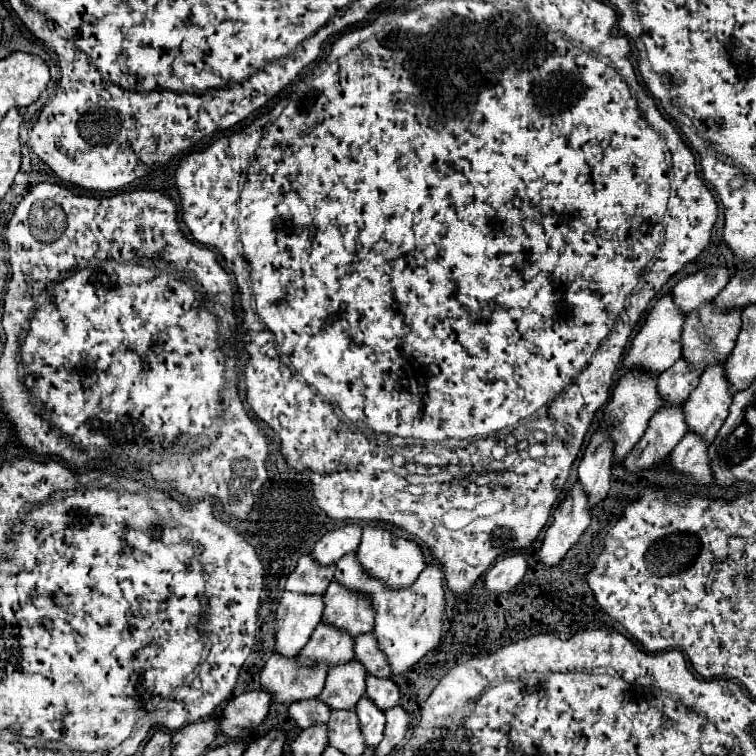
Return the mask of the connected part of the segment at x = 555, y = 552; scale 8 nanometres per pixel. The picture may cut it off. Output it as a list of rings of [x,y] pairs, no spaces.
[[[574,484],[552,514],[552,524],[544,534],[542,548],[538,550],[540,562],[546,566],[558,566],[566,552],[578,542],[588,524],[590,508],[586,494],[582,492],[580,484]]]

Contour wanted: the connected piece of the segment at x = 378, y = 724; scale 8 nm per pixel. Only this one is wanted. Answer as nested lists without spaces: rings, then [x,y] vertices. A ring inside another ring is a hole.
[[[362,698],[356,704],[356,714],[358,714],[358,722],[360,722],[360,732],[366,740],[368,748],[376,748],[378,742],[384,736],[384,712],[378,710],[374,706],[374,702],[370,698]]]

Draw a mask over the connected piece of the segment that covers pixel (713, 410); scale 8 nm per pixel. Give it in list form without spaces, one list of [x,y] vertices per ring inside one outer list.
[[[724,364],[710,366],[682,406],[682,410],[686,410],[688,432],[702,434],[706,442],[712,442],[728,416],[730,404],[732,394],[730,382],[724,376]]]

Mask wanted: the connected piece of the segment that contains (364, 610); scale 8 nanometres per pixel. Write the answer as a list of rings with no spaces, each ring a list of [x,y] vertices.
[[[332,582],[324,594],[322,624],[334,626],[356,638],[358,634],[372,632],[374,610],[364,596],[358,596]]]

